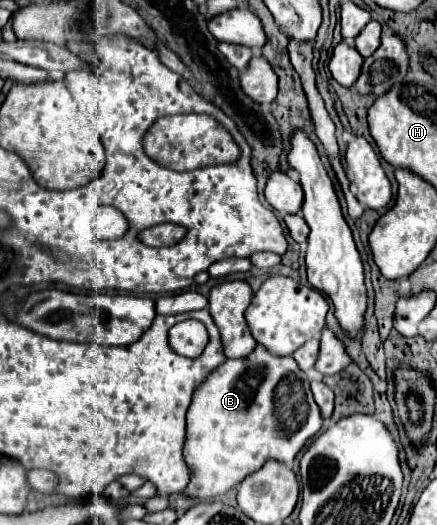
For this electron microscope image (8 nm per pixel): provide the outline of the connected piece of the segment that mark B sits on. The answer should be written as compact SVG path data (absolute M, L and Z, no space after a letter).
M257 344L249 356L227 360L211 372L193 396L193 404L187 412L185 442L185 460L191 468L191 482L185 488L185 496L199 500L217 498L237 486L247 474L257 472L267 458L275 458L291 466L307 440L321 430L321 424L323 418L309 390L309 380L299 370L293 356L273 356L267 348Z

